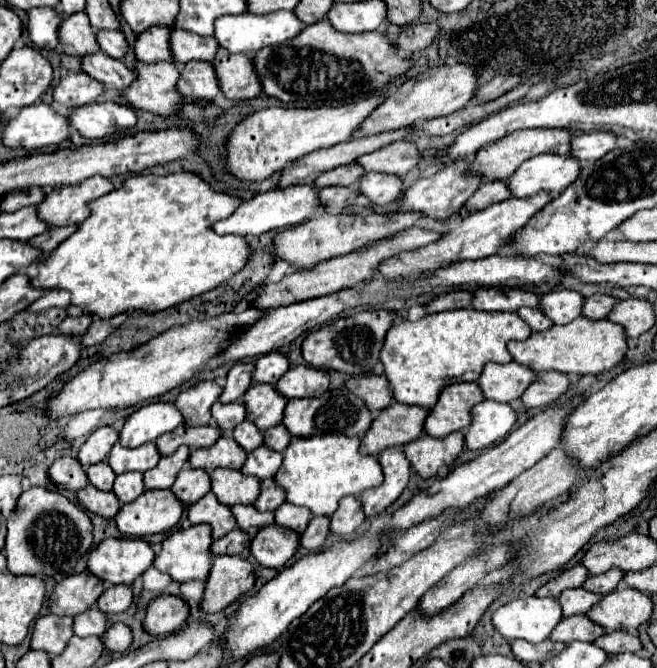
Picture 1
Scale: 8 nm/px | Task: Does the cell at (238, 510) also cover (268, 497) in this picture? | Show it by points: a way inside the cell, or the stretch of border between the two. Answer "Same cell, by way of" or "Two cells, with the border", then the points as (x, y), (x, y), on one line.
Two cells, with the border (253, 505), (257, 510), (260, 510), (261, 512), (274, 512)

